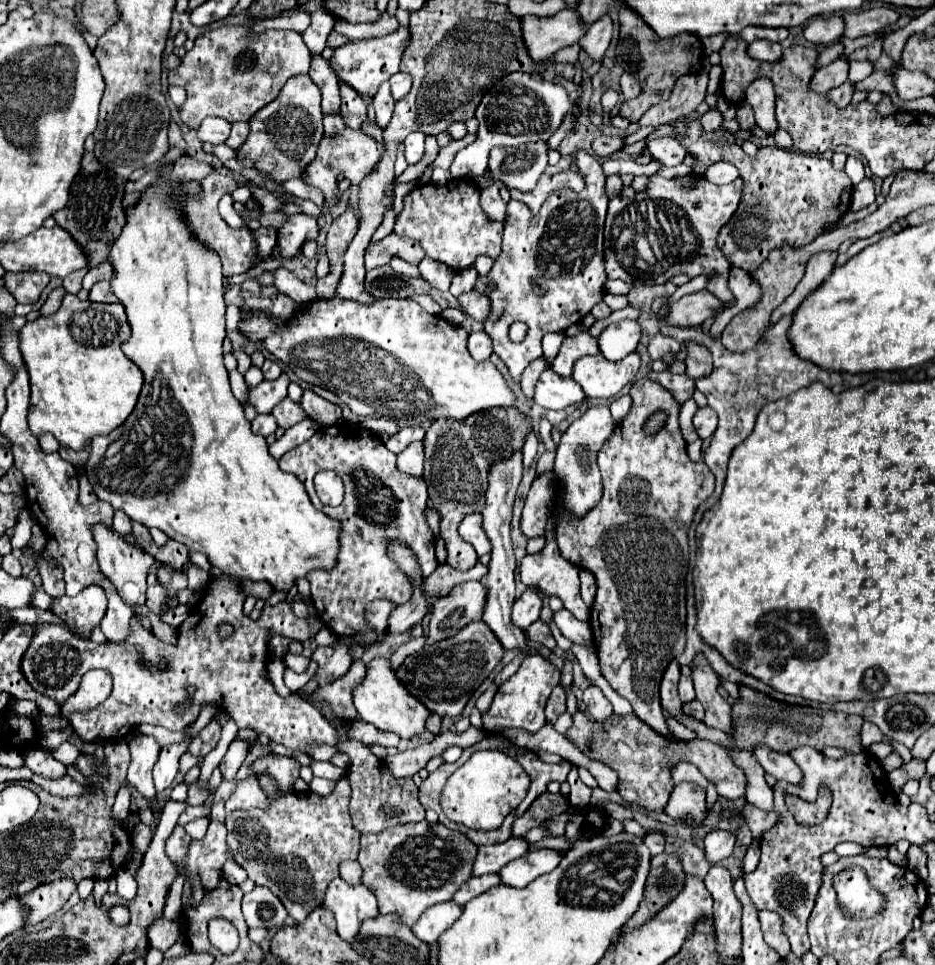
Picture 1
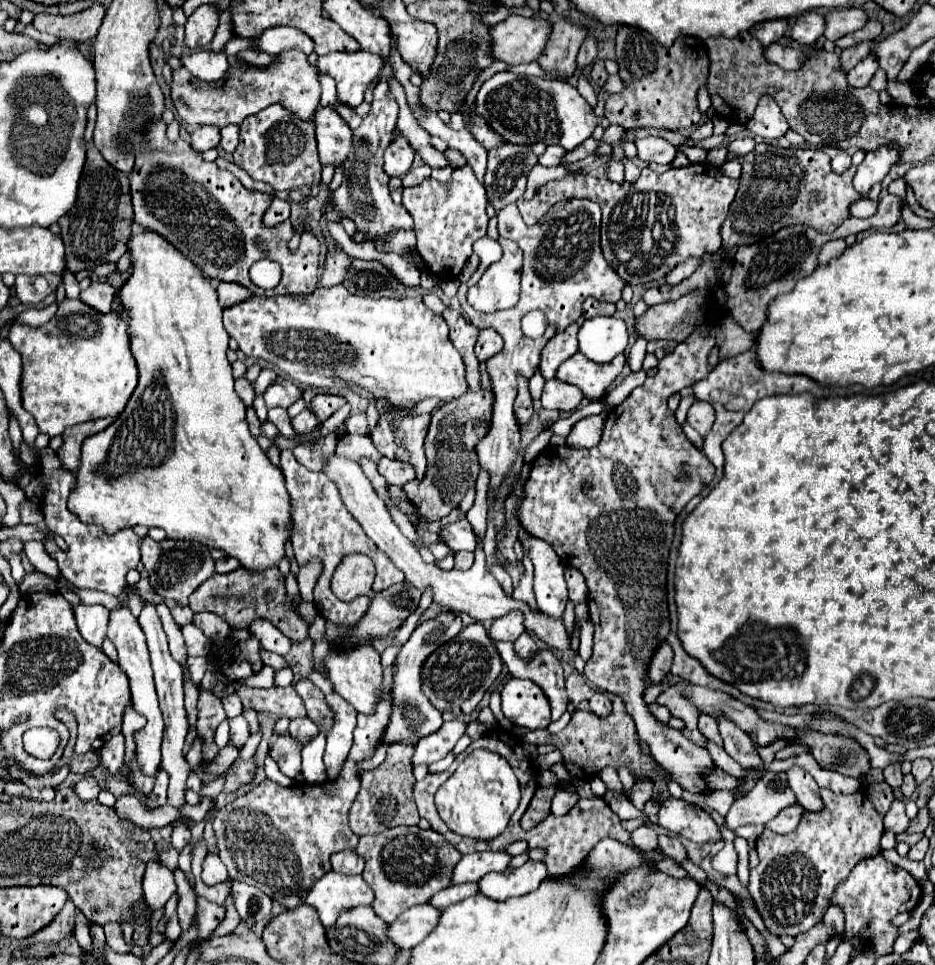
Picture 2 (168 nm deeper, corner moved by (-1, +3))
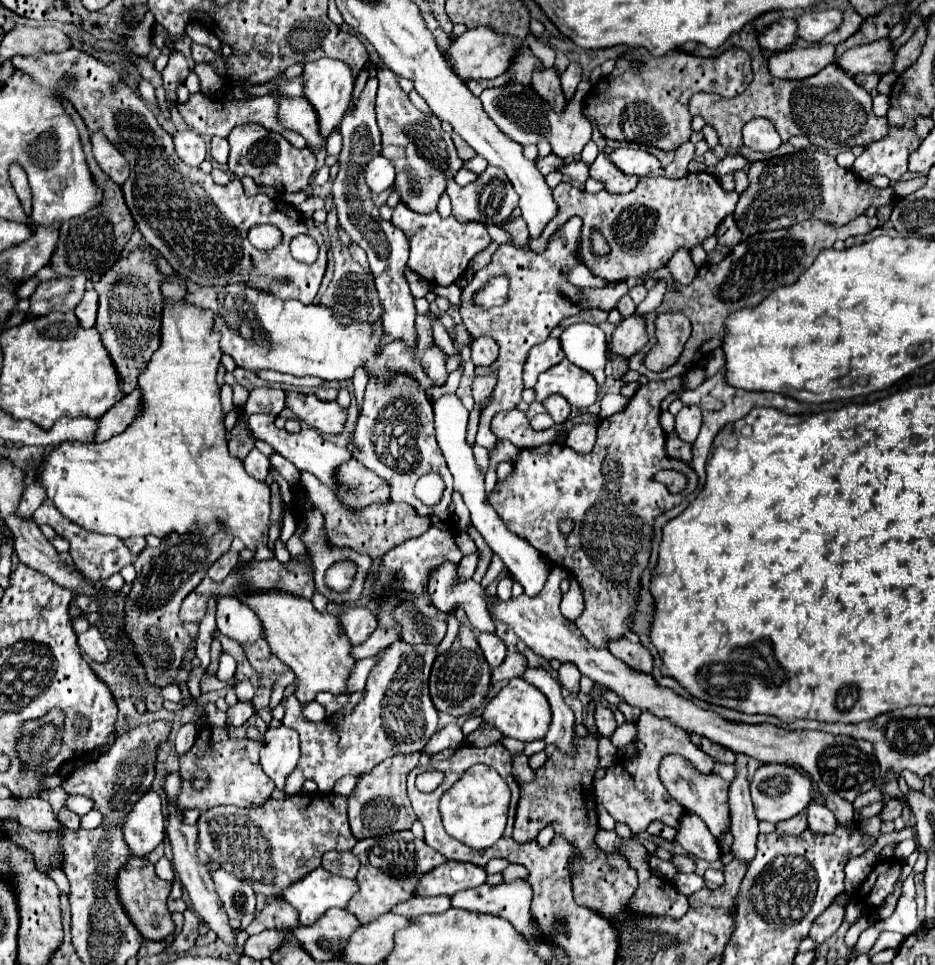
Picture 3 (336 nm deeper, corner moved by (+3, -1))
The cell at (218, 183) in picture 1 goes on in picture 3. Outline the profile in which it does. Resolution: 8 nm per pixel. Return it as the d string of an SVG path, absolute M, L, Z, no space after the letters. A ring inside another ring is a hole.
M70 48L64 52L42 52L40 56L14 56L12 64L16 68L22 68L24 72L28 72L32 78L36 78L40 84L52 88L52 86L60 86L62 76L70 74L76 78L76 86L70 90L62 90L62 94L70 100L70 104L76 108L76 112L84 118L86 126L90 132L96 132L98 128L104 130L104 134L108 136L108 140L122 152L122 156L130 162L130 176L122 186L126 204L130 208L132 218L136 220L138 230L144 236L144 242L150 244L152 248L156 248L168 262L170 266L186 280L200 284L200 286L224 286L224 284L252 284L252 288L260 288L262 292L272 292L274 296L280 296L284 300L288 298L296 298L302 304L312 304L312 300L316 298L320 280L324 276L326 270L326 246L324 246L324 238L322 234L312 228L308 230L304 226L304 218L302 214L286 204L282 200L272 200L264 194L258 196L246 196L242 190L240 180L230 180L226 186L220 186L212 180L210 174L204 174L200 168L190 168L186 166L174 150L174 138L162 130L162 126L158 124L154 112L144 104L144 100L126 84L120 82L120 76L114 68L110 68L108 64L104 64L102 60L98 60L96 56ZM110 86L116 86L116 92L110 92ZM254 224L274 224L282 230L284 240L278 248L264 252L264 250L256 250L250 242L248 242L248 230ZM298 234L308 234L312 236L318 246L318 258L312 264L304 264L292 258L290 254L290 240Z

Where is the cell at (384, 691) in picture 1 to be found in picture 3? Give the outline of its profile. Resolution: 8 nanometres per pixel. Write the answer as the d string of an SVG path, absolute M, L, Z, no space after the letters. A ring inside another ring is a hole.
M260 592L248 594L242 598L266 628L266 642L270 644L272 652L294 672L296 676L296 698L300 704L310 702L316 698L318 692L332 692L332 694L346 694L348 678L352 668L356 666L356 658L352 656L352 644L344 632L340 632L340 622L336 616L328 612L314 610L312 602L284 594L284 592Z

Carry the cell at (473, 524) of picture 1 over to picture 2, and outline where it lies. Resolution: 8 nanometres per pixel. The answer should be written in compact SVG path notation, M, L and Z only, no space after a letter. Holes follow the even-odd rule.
M466 518L444 526L442 532L438 534L438 542L446 544L454 552L460 552L460 550L474 552L474 548L476 548L474 532L472 532L472 526L470 526L470 522Z

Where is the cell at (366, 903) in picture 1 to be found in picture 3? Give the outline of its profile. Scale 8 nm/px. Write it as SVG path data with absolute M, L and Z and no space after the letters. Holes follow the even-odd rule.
M316 868L302 880L288 886L282 896L298 910L300 924L308 926L320 920L328 908L346 908L348 900L356 892L356 880L334 876L324 868Z

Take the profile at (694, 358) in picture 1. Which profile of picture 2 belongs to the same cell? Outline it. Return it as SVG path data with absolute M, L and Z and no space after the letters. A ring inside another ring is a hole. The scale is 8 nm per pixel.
M700 324L686 340L682 340L672 354L658 364L658 374L648 376L646 382L632 390L632 394L606 414L604 434L598 446L588 450L576 450L566 444L546 446L532 462L530 476L524 484L524 496L518 504L518 522L532 534L548 542L558 554L564 566L572 566L582 572L588 584L588 608L594 622L594 654L586 664L584 676L588 682L610 694L618 694L632 716L638 736L650 746L652 758L670 774L674 782L692 794L706 794L712 788L706 776L714 770L708 750L696 748L688 742L680 730L672 730L666 724L654 720L642 700L646 666L652 652L664 642L670 632L668 604L666 604L666 560L674 534L674 520L682 508L702 492L714 478L714 468L708 458L688 442L674 412L668 410L668 398L680 392L684 386L692 386L708 376L708 354L714 348L712 324Z

